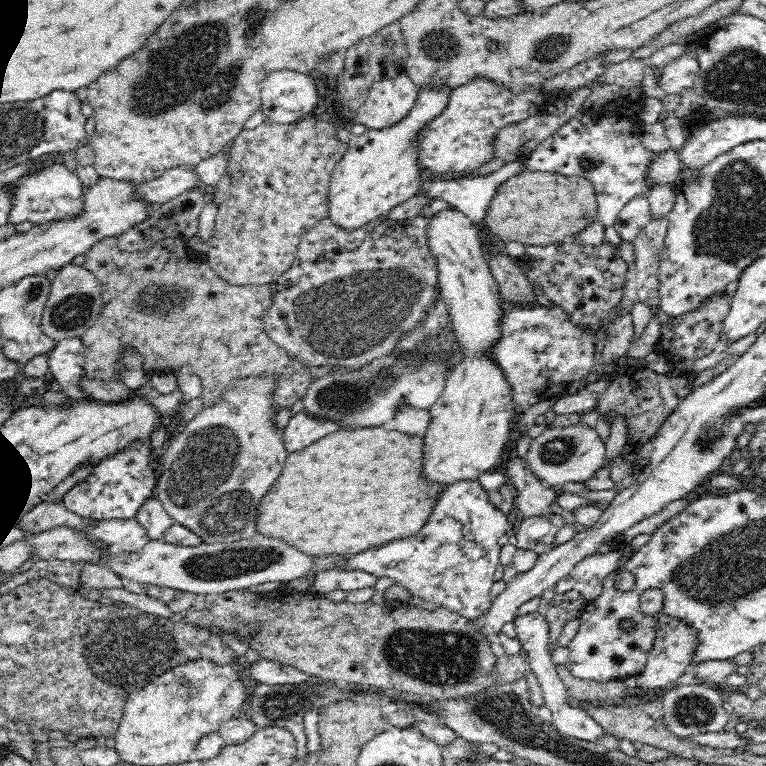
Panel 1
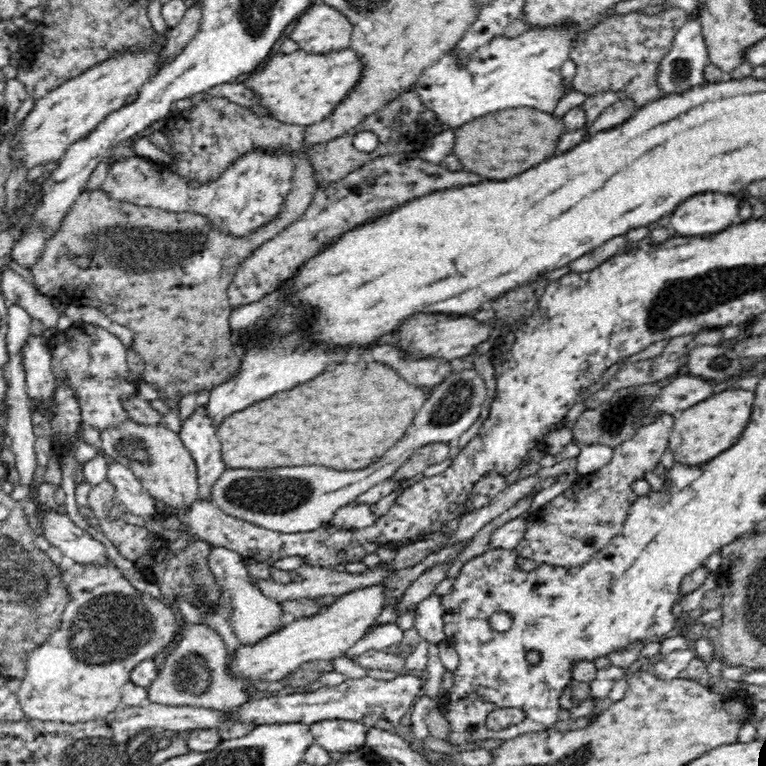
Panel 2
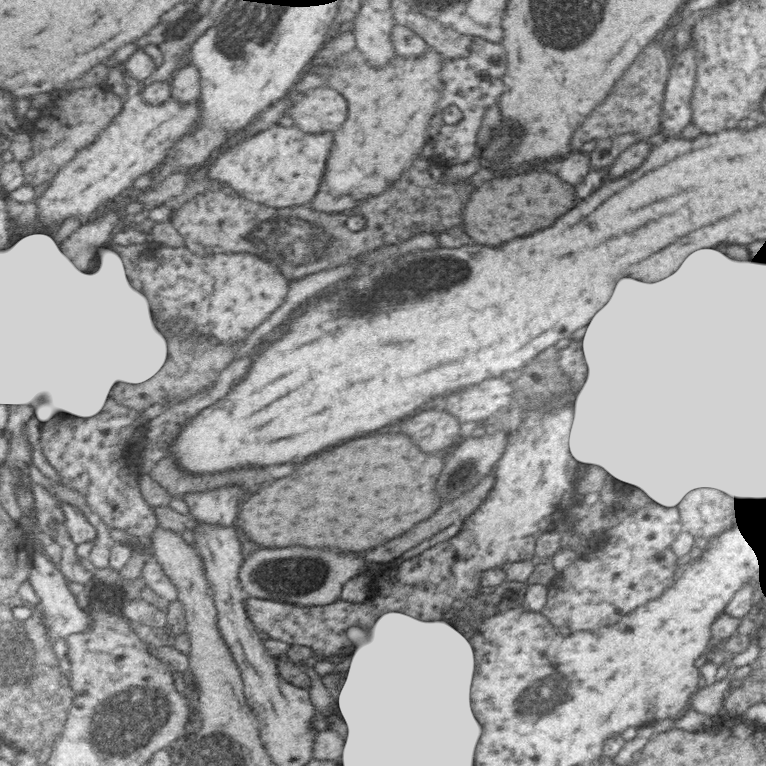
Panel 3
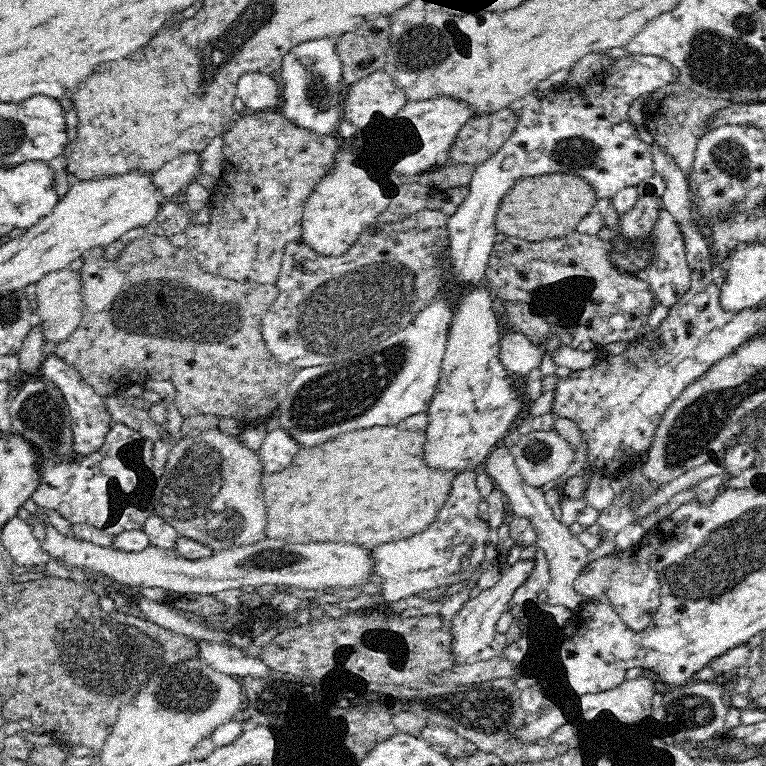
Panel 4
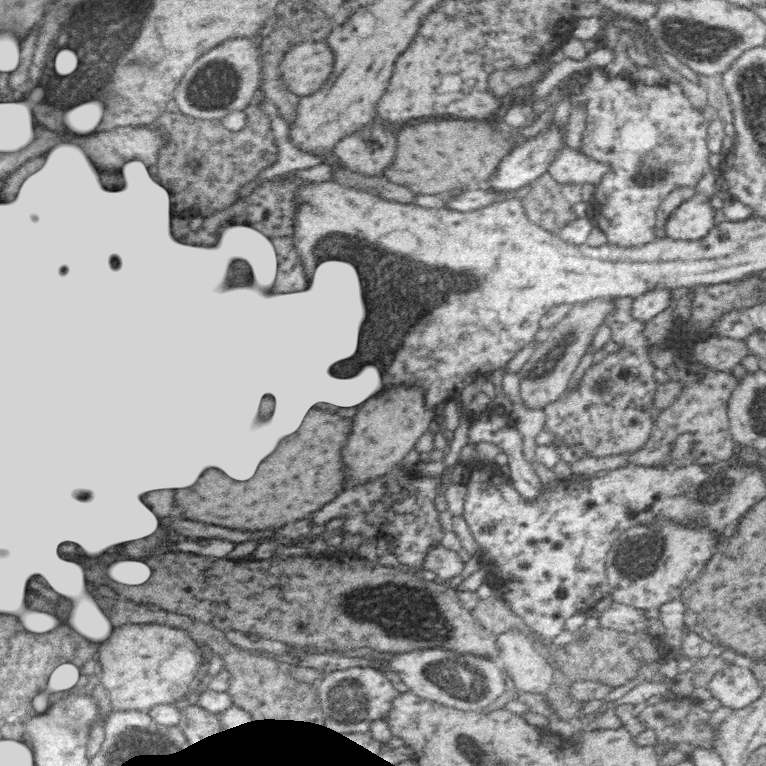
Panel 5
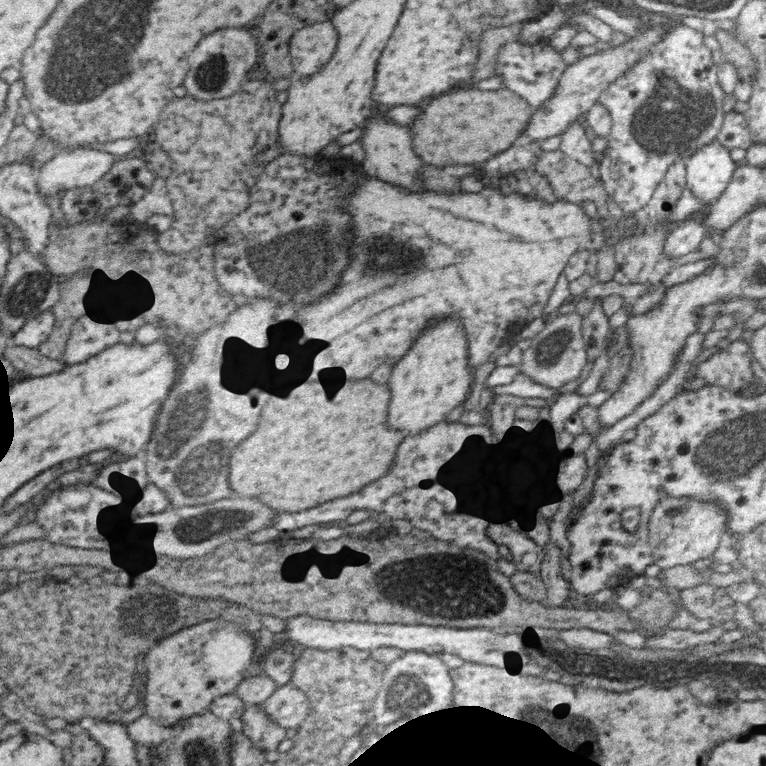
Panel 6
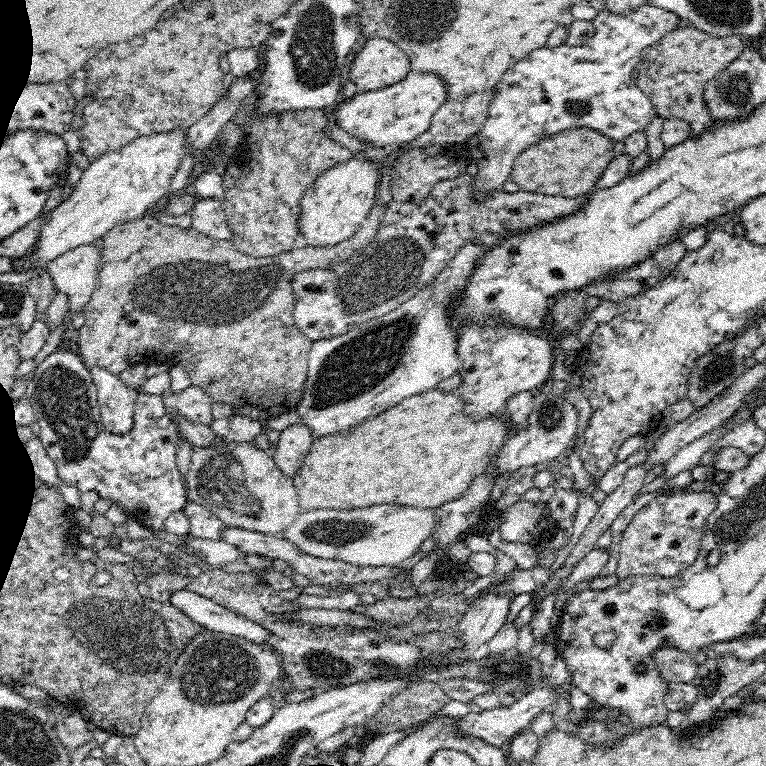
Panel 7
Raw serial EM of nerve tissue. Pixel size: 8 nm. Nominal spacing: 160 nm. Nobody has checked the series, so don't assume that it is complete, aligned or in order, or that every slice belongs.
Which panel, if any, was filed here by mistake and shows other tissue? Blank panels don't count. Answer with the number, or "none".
none

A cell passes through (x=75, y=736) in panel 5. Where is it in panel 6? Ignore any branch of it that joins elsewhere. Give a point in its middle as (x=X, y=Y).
(x=121, y=755)

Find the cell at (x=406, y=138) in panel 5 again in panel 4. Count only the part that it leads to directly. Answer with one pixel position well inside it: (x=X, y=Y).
(x=546, y=206)

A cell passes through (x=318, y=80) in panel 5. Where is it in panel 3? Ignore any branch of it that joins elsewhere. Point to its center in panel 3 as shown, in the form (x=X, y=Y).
(x=323, y=109)

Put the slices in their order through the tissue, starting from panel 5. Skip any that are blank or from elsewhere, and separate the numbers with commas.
5, 6, 1, 4, 7, 2, 3

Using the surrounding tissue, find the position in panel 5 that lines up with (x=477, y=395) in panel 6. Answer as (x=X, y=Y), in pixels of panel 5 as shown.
(x=448, y=423)

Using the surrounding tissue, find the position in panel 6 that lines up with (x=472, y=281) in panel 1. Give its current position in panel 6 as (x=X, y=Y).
(x=425, y=207)

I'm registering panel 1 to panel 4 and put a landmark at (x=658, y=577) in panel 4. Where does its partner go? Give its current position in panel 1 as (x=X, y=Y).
(x=667, y=581)

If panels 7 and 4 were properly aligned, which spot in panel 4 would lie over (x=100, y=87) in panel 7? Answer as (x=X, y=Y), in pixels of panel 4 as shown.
(x=99, y=100)

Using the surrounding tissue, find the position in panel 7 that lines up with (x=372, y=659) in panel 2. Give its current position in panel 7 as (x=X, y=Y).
(x=480, y=684)

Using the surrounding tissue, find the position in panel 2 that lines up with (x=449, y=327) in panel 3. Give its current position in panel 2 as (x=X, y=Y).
(x=447, y=254)

